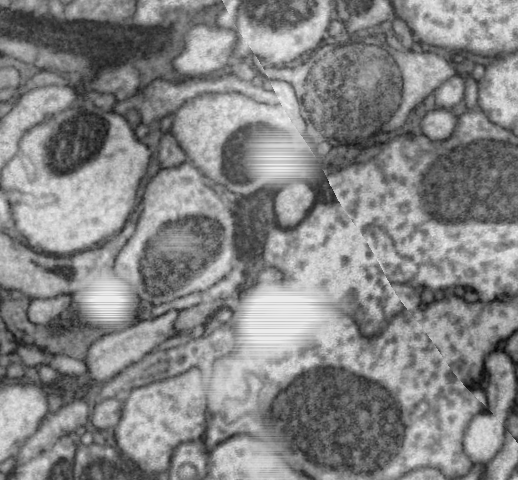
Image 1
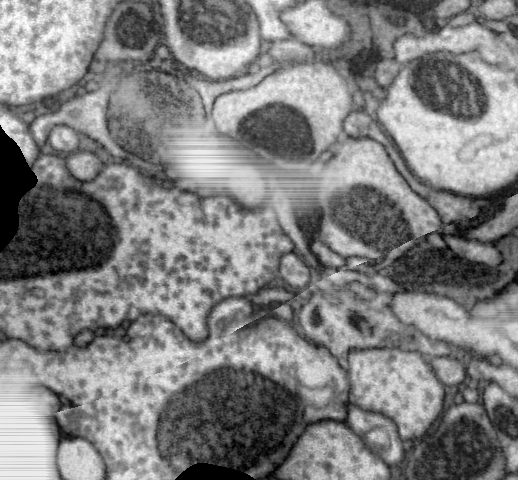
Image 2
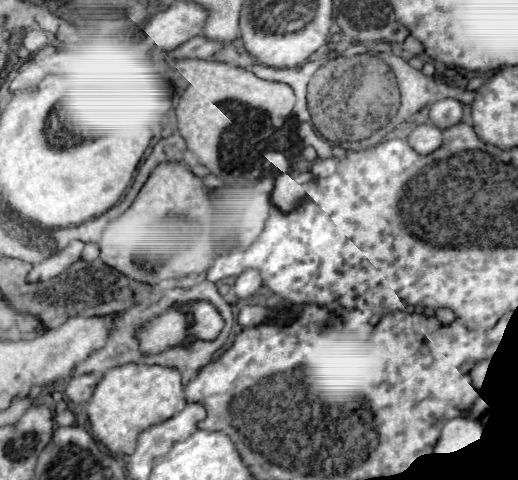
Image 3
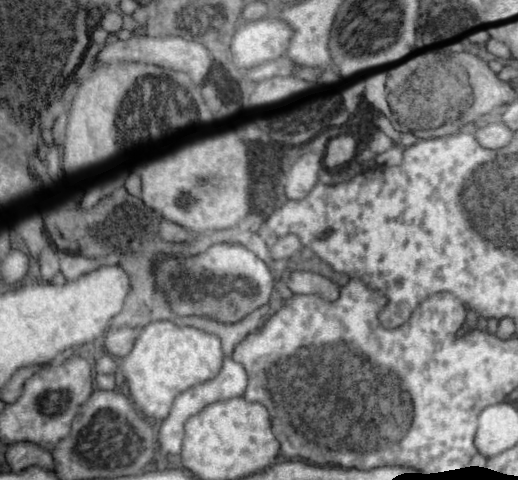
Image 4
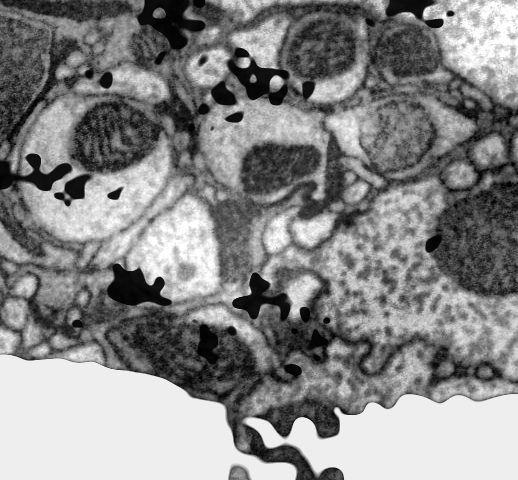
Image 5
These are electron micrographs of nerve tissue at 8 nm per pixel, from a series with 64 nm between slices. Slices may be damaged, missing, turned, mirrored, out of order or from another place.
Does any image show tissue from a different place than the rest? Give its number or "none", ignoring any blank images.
none

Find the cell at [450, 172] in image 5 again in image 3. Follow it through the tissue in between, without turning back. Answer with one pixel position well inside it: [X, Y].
[424, 139]

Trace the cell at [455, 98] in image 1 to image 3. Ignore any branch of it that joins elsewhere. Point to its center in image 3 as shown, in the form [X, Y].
[448, 113]

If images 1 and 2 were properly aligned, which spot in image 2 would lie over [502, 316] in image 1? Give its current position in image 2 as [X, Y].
[51, 366]

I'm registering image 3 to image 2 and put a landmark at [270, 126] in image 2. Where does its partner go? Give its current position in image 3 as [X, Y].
[240, 117]

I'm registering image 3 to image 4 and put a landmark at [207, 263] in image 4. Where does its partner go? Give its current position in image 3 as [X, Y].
[167, 312]

